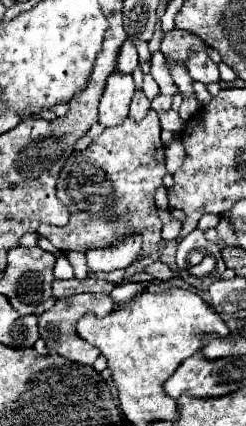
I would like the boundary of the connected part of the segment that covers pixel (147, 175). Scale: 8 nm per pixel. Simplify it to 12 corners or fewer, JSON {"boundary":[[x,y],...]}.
{"boundary":[[155,110],[71,154],[57,180],[57,250],[129,234],[161,244],[167,174]]}

